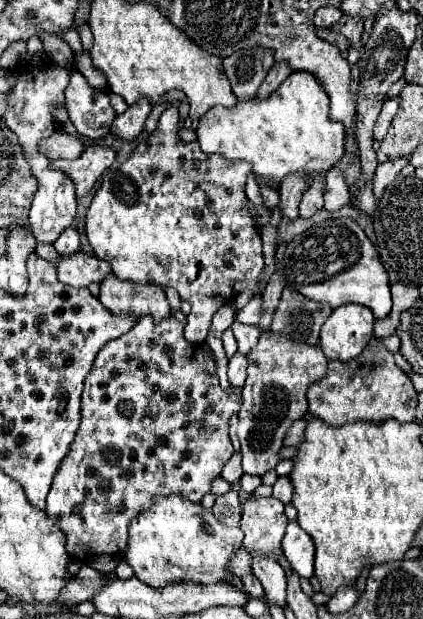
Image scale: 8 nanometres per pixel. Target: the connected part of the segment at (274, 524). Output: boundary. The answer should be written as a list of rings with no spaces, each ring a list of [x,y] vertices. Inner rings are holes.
[[[251,495],[243,503],[241,519],[241,531],[245,533],[243,547],[249,553],[259,551],[277,561],[287,523],[289,521],[283,513],[283,503],[279,499]]]

